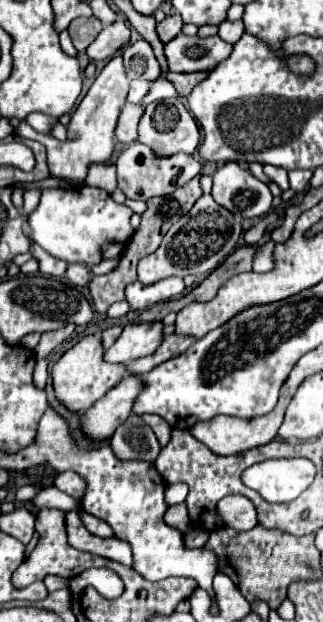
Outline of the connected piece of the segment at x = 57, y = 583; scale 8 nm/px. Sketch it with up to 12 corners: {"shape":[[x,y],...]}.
{"shape":[[48,575],[44,584],[48,592],[68,587],[66,577]]}

